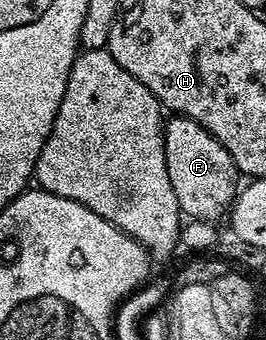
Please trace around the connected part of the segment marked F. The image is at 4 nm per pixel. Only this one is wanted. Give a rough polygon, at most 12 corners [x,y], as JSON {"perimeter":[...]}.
{"perimeter":[[186,116],[164,127],[168,178],[190,220],[229,213],[240,173]]}

